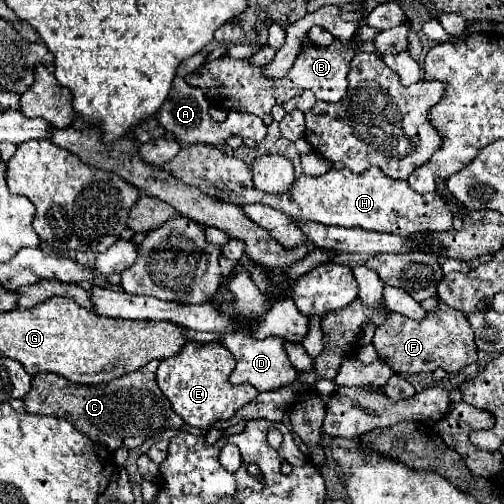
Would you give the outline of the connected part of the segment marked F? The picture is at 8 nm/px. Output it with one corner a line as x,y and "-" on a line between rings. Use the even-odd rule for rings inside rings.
442,301
438,311
428,313
428,317
420,323
400,313
390,313
386,323
374,331
372,345
376,347
380,359
390,365
396,373
432,373
438,367
448,373
458,373
478,359
474,335
468,327
464,313
448,307

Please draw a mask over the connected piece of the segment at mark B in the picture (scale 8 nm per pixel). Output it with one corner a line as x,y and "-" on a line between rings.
334,41
328,47
318,47
318,45
308,45
302,55
296,57
292,69
288,75
280,81
266,79
260,71
262,67
250,65
244,59
232,59
232,57
220,57
216,61
210,61
204,65
204,69
188,75
188,83
194,87
200,87
210,101
212,107
220,107
226,111
246,111
252,115
258,115
266,125
272,123
270,109
274,105
282,105
292,97
302,95
302,91
312,91
316,99
326,101
326,103
336,103
344,99
346,89
348,89
348,71
350,71
350,59
358,51
346,49
342,41

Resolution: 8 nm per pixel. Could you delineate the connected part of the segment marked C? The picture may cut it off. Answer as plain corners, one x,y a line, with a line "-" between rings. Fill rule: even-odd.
150,361
136,373
126,373
106,385
80,385
56,373
38,373
32,377
30,393
24,397
28,413
66,419
94,443
108,449
136,449
146,437
162,433
162,391
156,383
158,361

